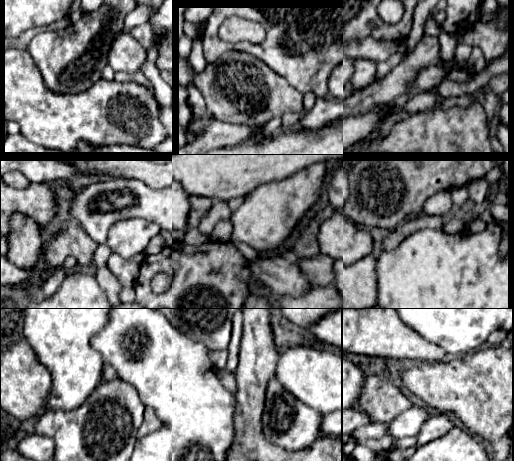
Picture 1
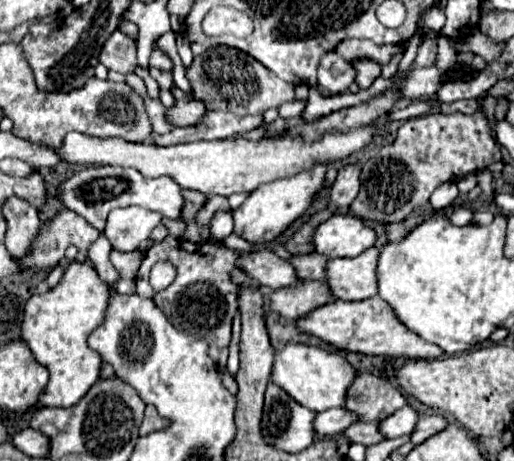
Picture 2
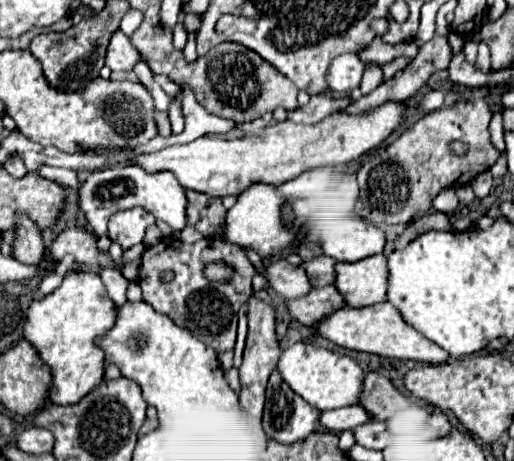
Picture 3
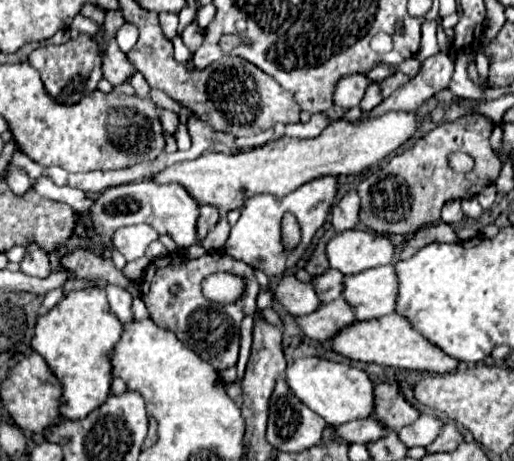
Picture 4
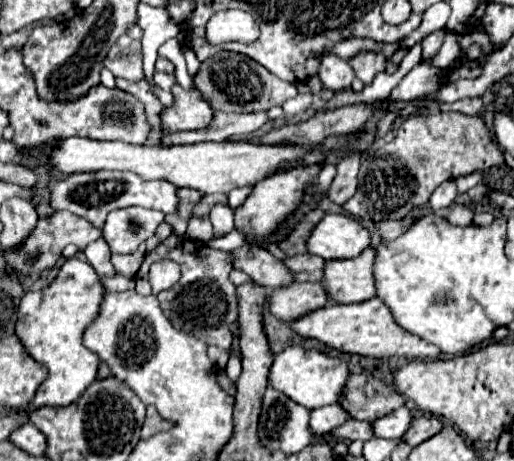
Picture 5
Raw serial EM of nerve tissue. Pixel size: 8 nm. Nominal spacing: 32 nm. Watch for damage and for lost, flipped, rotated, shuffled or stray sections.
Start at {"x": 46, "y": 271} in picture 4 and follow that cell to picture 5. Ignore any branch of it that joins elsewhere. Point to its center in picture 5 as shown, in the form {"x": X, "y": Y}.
{"x": 18, "y": 215}

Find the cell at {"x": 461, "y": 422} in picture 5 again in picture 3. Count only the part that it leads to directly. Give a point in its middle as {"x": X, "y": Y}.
{"x": 483, "y": 390}

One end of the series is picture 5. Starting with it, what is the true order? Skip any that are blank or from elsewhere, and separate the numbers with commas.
5, 2, 1, 3, 4

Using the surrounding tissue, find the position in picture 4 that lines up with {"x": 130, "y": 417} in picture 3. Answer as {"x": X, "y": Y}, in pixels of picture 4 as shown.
{"x": 133, "y": 432}

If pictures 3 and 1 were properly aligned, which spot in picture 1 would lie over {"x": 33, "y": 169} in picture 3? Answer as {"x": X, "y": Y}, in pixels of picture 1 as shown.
{"x": 33, "y": 179}

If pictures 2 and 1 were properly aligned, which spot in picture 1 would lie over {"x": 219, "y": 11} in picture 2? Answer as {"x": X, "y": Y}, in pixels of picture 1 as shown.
{"x": 233, "y": 19}

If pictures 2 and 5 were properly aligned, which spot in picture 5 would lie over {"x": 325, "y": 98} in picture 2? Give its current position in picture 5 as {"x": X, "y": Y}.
{"x": 326, "y": 98}

